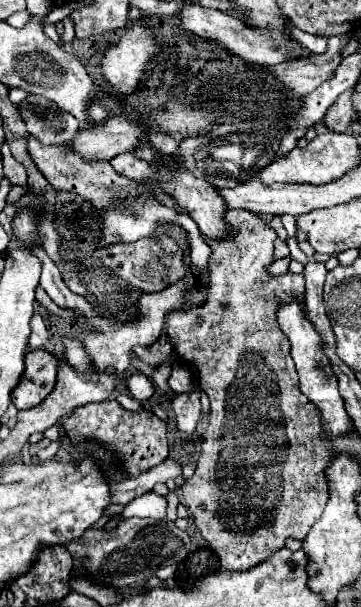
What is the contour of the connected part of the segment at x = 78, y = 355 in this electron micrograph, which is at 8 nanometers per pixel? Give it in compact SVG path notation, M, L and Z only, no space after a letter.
M64 338L64 346L66 346L66 360L70 360L72 366L76 366L80 372L80 376L86 376L88 366L90 366L90 358L84 354L84 350L80 348L80 344L72 338Z

